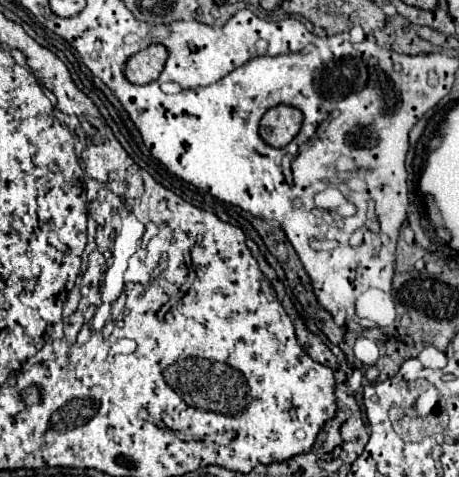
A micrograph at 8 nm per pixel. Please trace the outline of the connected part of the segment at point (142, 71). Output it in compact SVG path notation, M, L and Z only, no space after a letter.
M149 45L147 49L135 53L125 63L125 77L135 85L145 85L157 81L167 61L167 49L163 45Z

